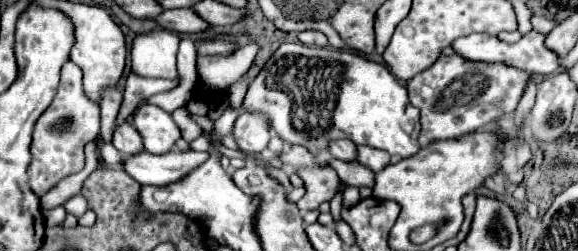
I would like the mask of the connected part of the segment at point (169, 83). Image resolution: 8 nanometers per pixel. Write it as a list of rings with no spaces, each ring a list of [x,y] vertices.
[[[129,74],[127,86],[125,86],[125,98],[123,98],[123,104],[121,104],[121,110],[119,110],[119,116],[117,116],[117,122],[115,122],[115,124],[117,124],[117,126],[123,124],[123,122],[133,114],[133,108],[137,108],[139,104],[147,102],[153,94],[173,90],[177,84],[179,84],[179,80],[141,78],[141,76]]]

